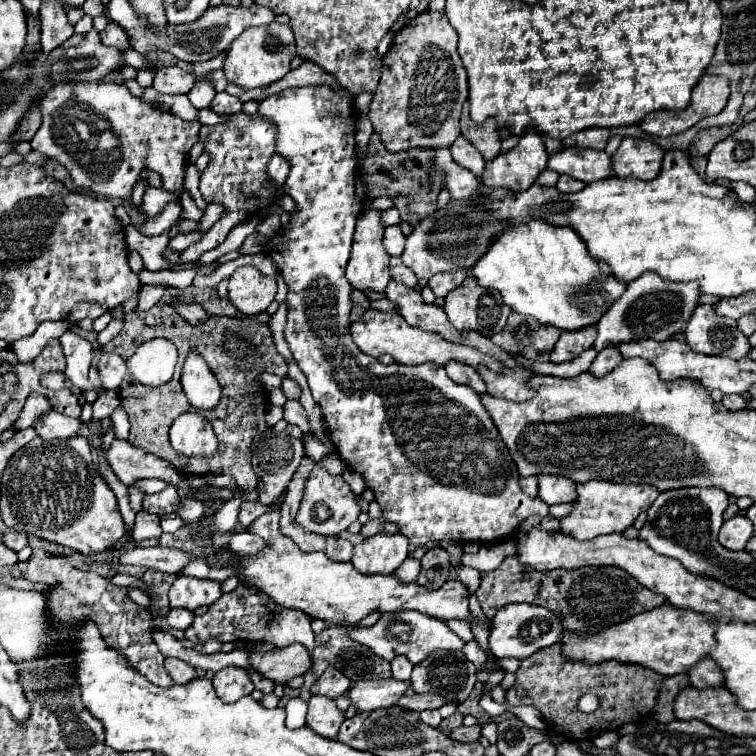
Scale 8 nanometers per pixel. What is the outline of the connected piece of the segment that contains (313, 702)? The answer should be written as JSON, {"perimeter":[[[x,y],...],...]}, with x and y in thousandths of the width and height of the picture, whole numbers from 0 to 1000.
{"perimeter":[[[413,921],[407,929],[407,963],[429,976],[444,976],[455,944],[444,937],[444,929],[431,921]]]}

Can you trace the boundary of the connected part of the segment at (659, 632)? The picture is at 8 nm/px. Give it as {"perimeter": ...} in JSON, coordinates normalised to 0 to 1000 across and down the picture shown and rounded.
{"perimeter":[[[876,799],[860,810],[836,815],[833,820],[812,825],[788,839],[746,836],[741,854],[749,873],[767,873],[780,878],[817,873],[823,878],[854,881],[876,894],[892,894],[913,886],[939,865],[939,860],[944,857],[944,833],[947,828],[934,815]]]}

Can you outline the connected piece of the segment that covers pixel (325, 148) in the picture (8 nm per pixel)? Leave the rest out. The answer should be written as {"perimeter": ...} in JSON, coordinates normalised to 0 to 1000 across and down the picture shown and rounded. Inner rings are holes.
{"perimeter":[[[434,111],[381,116],[347,132],[341,151],[365,164],[365,204],[384,214],[376,249],[392,267],[384,294],[354,315],[349,331],[381,378],[381,426],[376,444],[392,481],[407,500],[415,532],[426,540],[439,587],[450,606],[481,630],[497,664],[508,675],[508,685],[526,693],[545,722],[587,712],[603,717],[653,717],[653,712],[675,709],[688,690],[704,680],[726,681],[722,664],[701,659],[688,648],[683,614],[635,524],[622,511],[598,505],[590,497],[590,489],[574,481],[508,484],[497,474],[481,468],[463,444],[466,378],[458,370],[455,357],[463,339],[468,296],[484,262],[468,188],[474,156],[468,124],[444,122]],[[606,587],[635,590],[630,598],[614,601],[606,595]]]}

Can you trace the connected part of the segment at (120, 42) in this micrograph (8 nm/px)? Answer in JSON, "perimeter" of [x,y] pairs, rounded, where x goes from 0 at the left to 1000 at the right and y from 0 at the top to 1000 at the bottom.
{"perimeter":[[[146,29],[146,32],[132,42],[132,50],[135,50],[135,58],[140,58],[140,61],[156,63],[156,66],[169,66],[169,63],[172,63],[167,42],[164,42],[156,32],[151,32],[151,29]]]}

